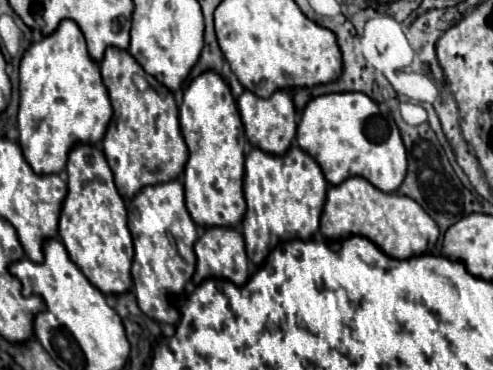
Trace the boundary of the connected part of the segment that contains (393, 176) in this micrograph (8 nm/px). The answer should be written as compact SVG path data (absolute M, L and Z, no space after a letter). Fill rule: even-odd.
M326 93L310 99L298 123L296 143L316 159L330 185L358 175L376 185L376 189L392 193L404 181L406 149L394 117L382 113L380 105L366 93Z

